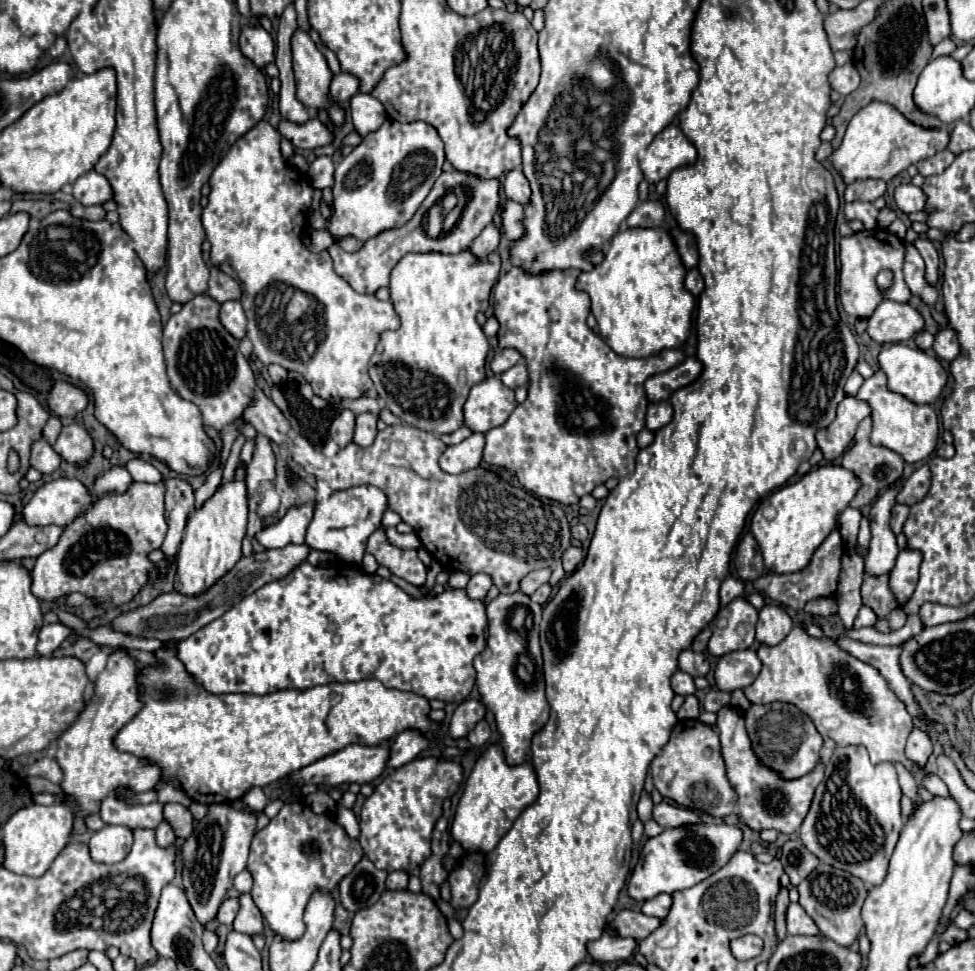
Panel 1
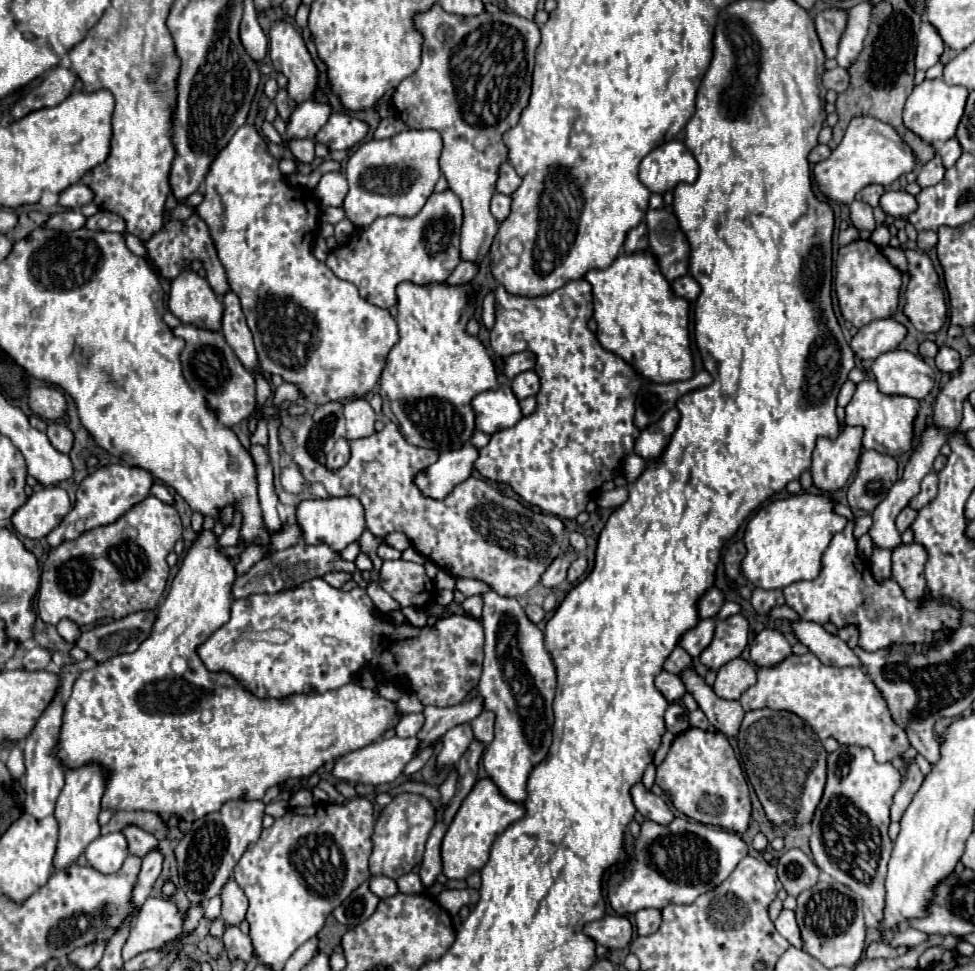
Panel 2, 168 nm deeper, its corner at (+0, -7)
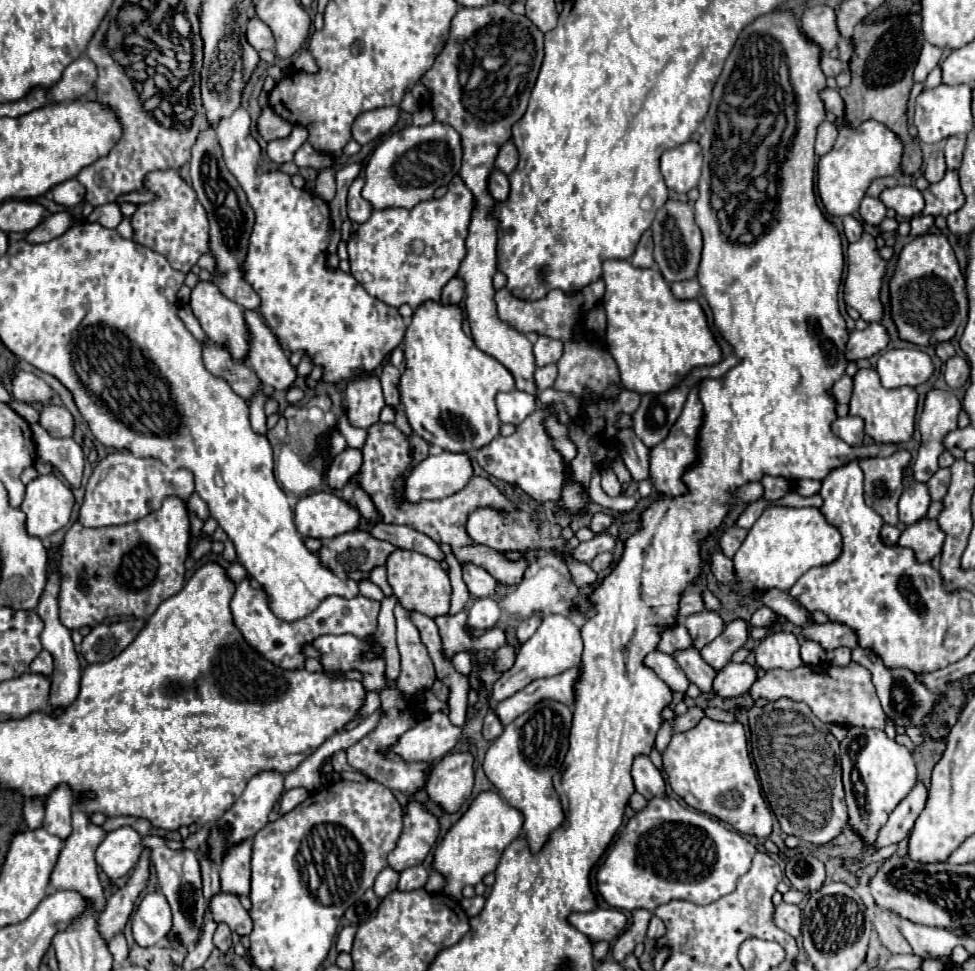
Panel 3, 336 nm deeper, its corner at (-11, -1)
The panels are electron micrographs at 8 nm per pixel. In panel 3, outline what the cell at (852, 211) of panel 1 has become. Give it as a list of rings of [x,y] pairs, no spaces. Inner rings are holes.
[[[869,195],[863,197],[859,213],[861,213],[861,219],[863,219],[865,223],[869,223],[869,225],[879,225],[881,219],[885,217],[885,211],[887,211],[887,209],[885,209],[885,205],[883,205],[879,199],[869,197]]]

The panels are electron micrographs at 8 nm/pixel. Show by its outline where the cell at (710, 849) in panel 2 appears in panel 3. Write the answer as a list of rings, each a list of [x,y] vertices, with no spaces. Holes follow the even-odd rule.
[[[653,797],[643,811],[629,819],[619,839],[611,843],[603,861],[597,865],[597,891],[611,907],[621,911],[655,911],[659,905],[669,903],[671,899],[685,899],[695,905],[709,905],[711,901],[717,901],[719,897],[735,889],[739,875],[747,871],[755,851],[757,849],[751,841],[747,841],[741,833],[737,833],[723,821],[681,805],[671,797]]]

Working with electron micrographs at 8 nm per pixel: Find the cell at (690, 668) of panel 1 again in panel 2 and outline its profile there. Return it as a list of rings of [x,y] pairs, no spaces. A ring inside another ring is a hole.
[[[678,645],[668,657],[666,657],[666,661],[664,661],[664,669],[668,671],[668,673],[680,673],[680,671],[684,671],[684,669],[690,669],[690,667],[694,667],[694,661],[692,661],[692,657]]]

